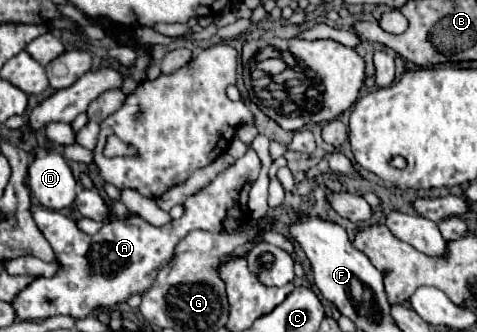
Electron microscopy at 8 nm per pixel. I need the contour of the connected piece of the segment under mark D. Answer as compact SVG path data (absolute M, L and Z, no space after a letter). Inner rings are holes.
M47 151L35 157L29 167L27 185L47 209L65 209L75 201L77 179L61 153Z

